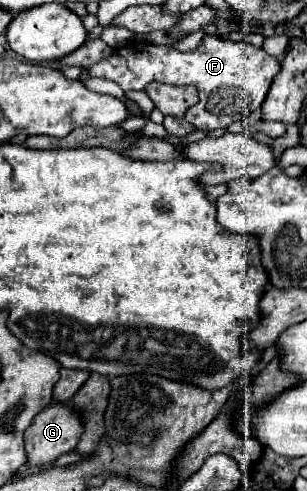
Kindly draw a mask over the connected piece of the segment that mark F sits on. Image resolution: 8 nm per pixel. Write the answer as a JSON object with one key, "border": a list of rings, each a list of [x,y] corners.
{"border":[[[205,36],[203,44],[193,52],[177,52],[169,46],[155,46],[151,43],[134,42],[115,49],[111,56],[107,56],[103,62],[93,64],[87,68],[89,76],[95,78],[107,78],[117,82],[125,92],[129,90],[145,90],[147,84],[159,82],[159,84],[193,84],[197,88],[199,102],[187,110],[185,120],[191,122],[197,130],[213,130],[213,128],[227,128],[235,120],[241,120],[241,114],[223,114],[215,116],[207,112],[207,98],[213,90],[219,88],[249,88],[253,90],[253,112],[259,110],[263,104],[267,90],[281,70],[281,64],[275,56],[267,54],[263,48],[255,48],[245,42],[231,42],[223,40],[219,36]]]}

